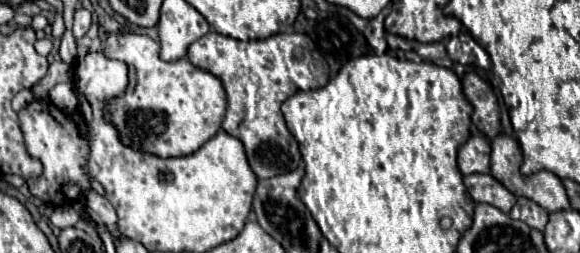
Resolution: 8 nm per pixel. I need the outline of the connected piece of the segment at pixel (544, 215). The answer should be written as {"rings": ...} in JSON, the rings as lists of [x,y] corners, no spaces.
{"rings":[[[525,197],[517,199],[517,203],[519,203],[519,207],[521,207],[521,217],[519,217],[519,219],[525,221],[529,227],[537,229],[537,231],[543,231],[545,225],[547,225],[549,213],[547,213],[543,207],[539,207],[535,201],[525,199]]]}

